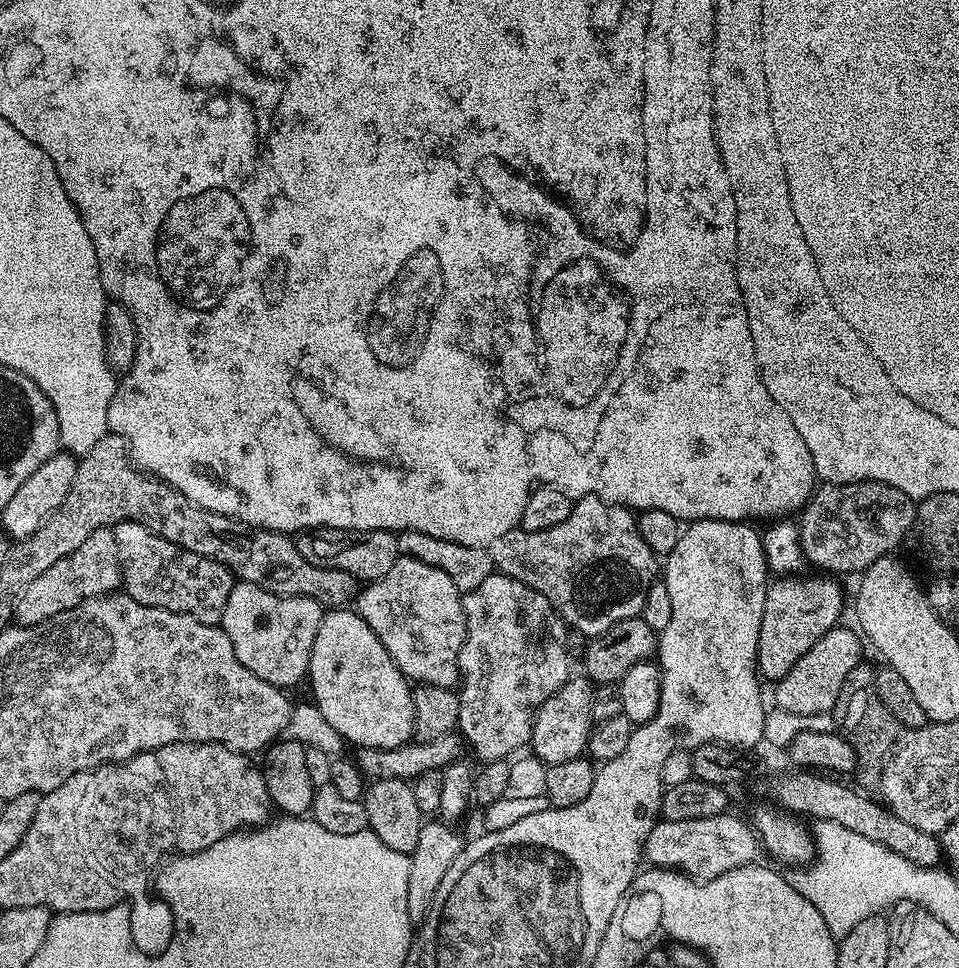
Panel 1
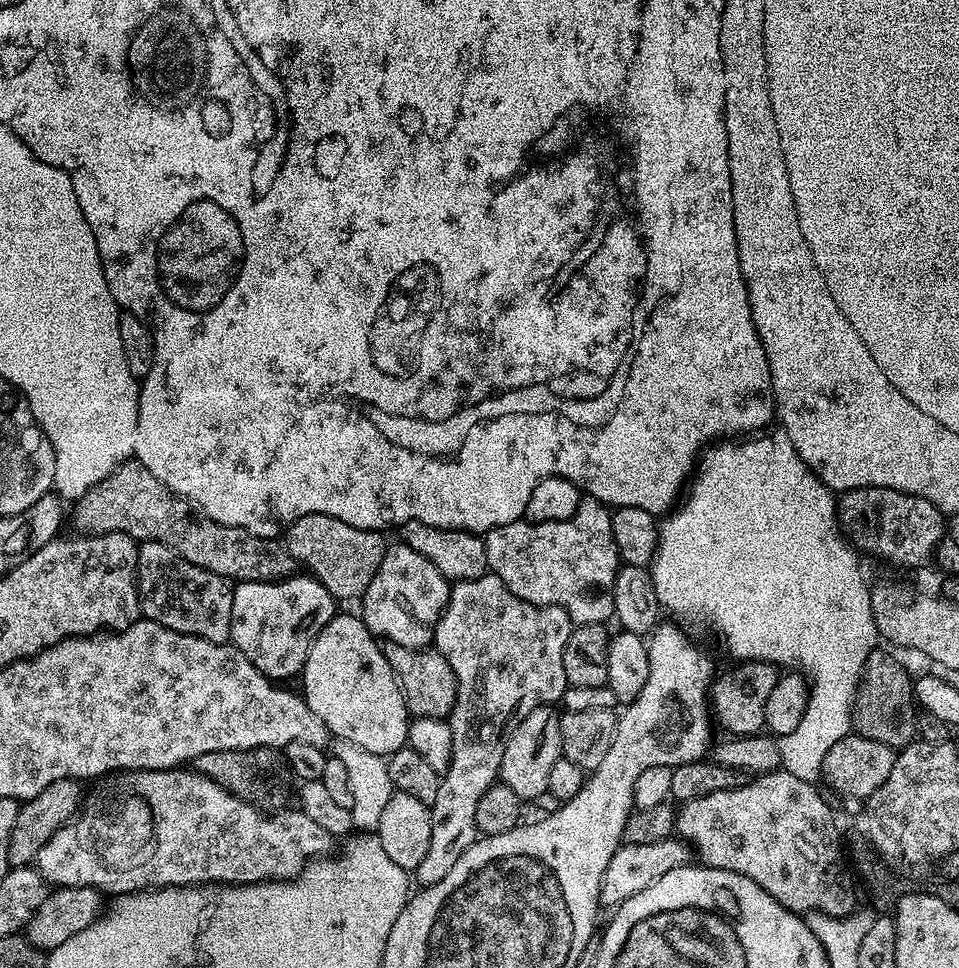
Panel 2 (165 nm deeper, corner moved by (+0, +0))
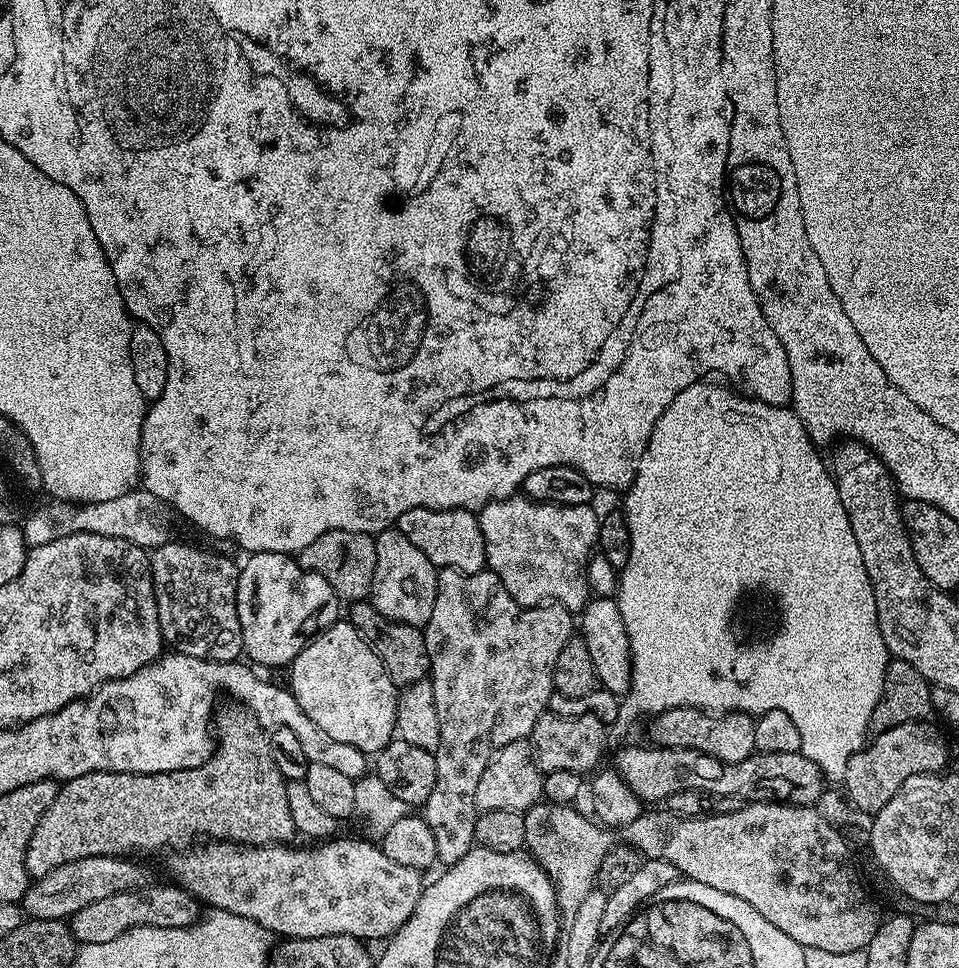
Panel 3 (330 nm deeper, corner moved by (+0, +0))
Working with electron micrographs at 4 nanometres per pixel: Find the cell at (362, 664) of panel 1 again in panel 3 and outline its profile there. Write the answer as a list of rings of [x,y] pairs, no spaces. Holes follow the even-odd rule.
[[[337,619],[312,637],[293,658],[292,697],[302,706],[306,718],[326,730],[330,738],[358,746],[365,754],[375,754],[396,736],[397,685],[386,674],[378,654],[347,619]]]

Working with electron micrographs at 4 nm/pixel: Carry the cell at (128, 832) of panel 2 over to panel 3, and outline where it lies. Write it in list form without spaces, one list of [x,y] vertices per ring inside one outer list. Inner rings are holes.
[[[332,838],[327,842],[317,843],[316,848],[292,848],[288,844],[274,844],[271,846],[249,846],[246,844],[234,844],[231,842],[208,842],[201,852],[197,850],[184,850],[172,860],[172,876],[179,887],[195,896],[201,905],[209,909],[221,908],[230,914],[242,914],[242,918],[250,918],[255,924],[261,924],[267,932],[271,932],[280,938],[291,938],[293,940],[305,940],[306,938],[322,938],[323,936],[333,936],[334,934],[346,934],[365,942],[372,940],[387,941],[388,937],[393,936],[404,923],[414,914],[414,910],[420,901],[420,893],[424,891],[425,881],[420,881],[421,873],[410,866],[401,866],[399,862],[393,862],[391,858],[386,858],[383,847],[371,844],[371,839],[366,840],[340,840]]]

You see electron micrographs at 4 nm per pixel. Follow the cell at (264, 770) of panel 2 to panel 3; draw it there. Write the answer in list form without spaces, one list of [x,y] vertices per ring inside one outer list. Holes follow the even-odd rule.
[[[228,702],[228,705],[221,707],[214,716],[214,736],[215,744],[212,750],[212,756],[206,763],[197,768],[187,768],[186,770],[174,770],[173,772],[159,772],[158,774],[138,774],[137,772],[91,772],[90,774],[82,774],[78,778],[73,780],[65,780],[57,787],[56,797],[54,802],[50,802],[50,806],[42,814],[42,818],[38,818],[38,826],[34,826],[34,834],[30,834],[30,846],[26,846],[26,854],[24,855],[24,865],[28,871],[29,877],[35,878],[38,876],[45,876],[50,874],[50,870],[58,870],[58,866],[66,866],[66,862],[74,862],[80,858],[94,858],[95,856],[119,856],[121,858],[131,857],[134,853],[131,852],[164,852],[167,848],[176,848],[172,850],[188,850],[193,847],[192,844],[199,836],[208,836],[204,838],[211,838],[216,842],[231,842],[234,844],[246,844],[249,846],[271,846],[274,844],[288,844],[291,841],[291,836],[297,835],[296,827],[294,826],[294,818],[290,818],[290,801],[286,798],[286,790],[288,789],[288,781],[285,780],[284,775],[280,772],[280,767],[276,761],[276,755],[272,751],[272,742],[269,733],[265,730],[260,723],[254,718],[252,711],[249,708],[245,708],[243,704],[239,702]]]

